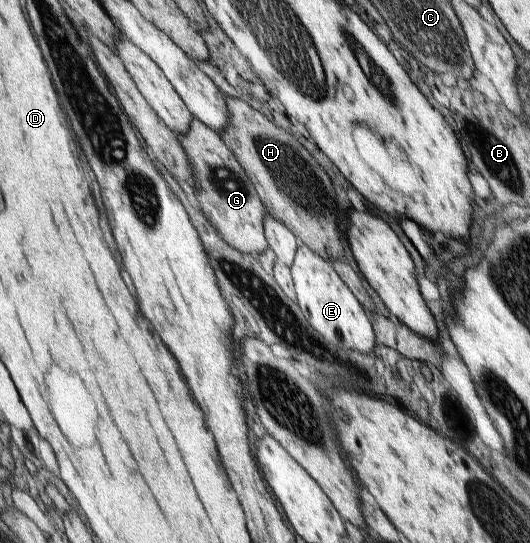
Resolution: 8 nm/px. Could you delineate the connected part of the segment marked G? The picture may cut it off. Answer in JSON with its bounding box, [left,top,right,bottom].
[179,119,269,256]

